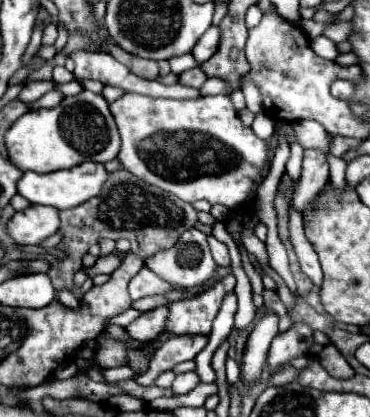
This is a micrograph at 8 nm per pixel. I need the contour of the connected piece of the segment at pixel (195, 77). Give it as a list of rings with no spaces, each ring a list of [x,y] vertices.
[[[195,66],[195,68],[191,68],[191,70],[187,70],[187,72],[181,72],[179,74],[179,84],[183,84],[183,86],[191,86],[191,88],[201,88],[201,84],[207,80],[207,76],[203,74],[203,70],[201,70],[201,66]]]

